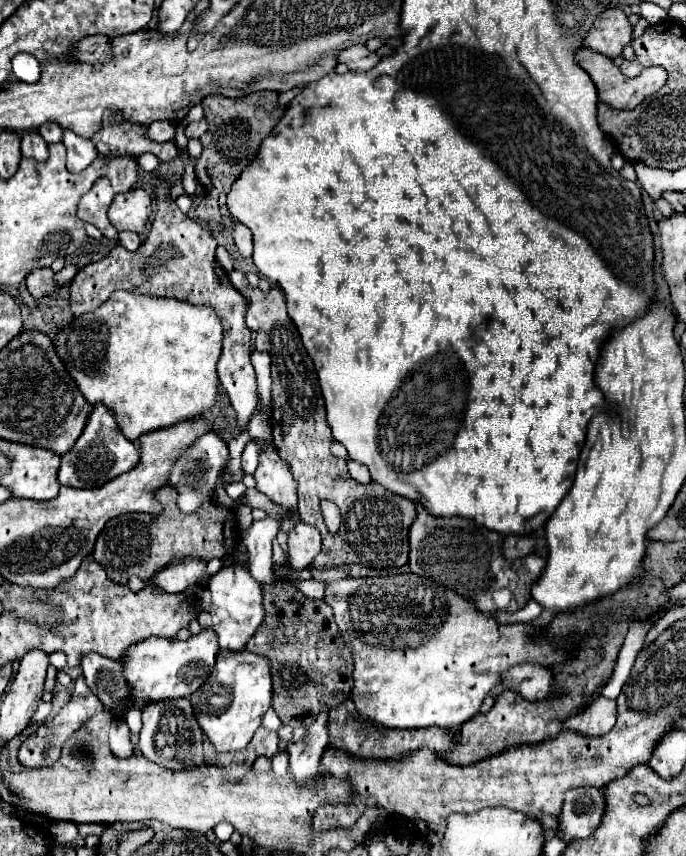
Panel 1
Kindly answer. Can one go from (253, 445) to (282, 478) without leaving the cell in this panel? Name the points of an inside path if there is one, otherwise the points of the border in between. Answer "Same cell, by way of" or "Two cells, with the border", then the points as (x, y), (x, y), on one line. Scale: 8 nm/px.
Two cells, with the border (253, 474), (256, 471), (256, 468), (258, 467), (259, 453), (261, 452), (261, 449), (265, 447), (266, 444)

